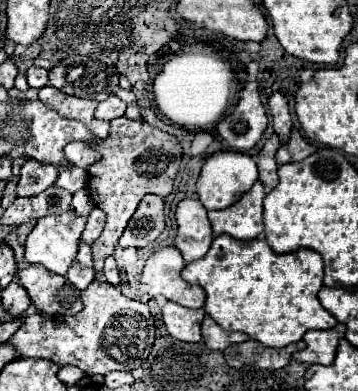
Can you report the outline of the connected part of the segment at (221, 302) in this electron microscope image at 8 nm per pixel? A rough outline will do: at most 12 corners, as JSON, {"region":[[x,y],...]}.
{"region":[[219,235],[181,277],[265,347],[337,325],[323,259]]}

